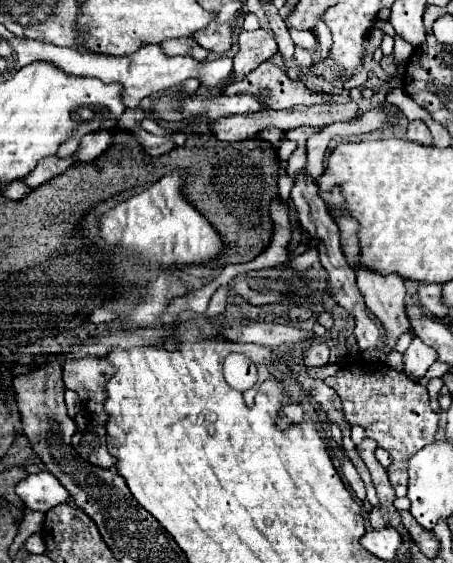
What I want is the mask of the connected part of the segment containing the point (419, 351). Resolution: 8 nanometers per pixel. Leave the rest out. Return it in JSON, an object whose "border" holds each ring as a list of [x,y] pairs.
{"border":[[[413,337],[409,349],[403,353],[403,361],[407,377],[419,381],[425,375],[425,371],[437,361],[437,353],[429,345],[425,345],[419,337]]]}

